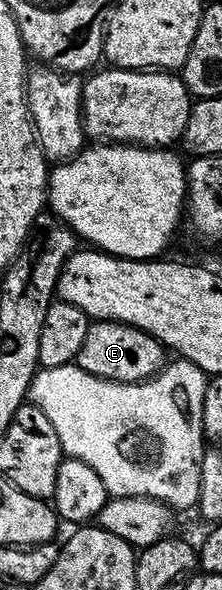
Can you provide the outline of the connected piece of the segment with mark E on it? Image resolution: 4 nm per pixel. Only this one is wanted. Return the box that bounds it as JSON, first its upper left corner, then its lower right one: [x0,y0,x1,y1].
[76,322,167,384]

